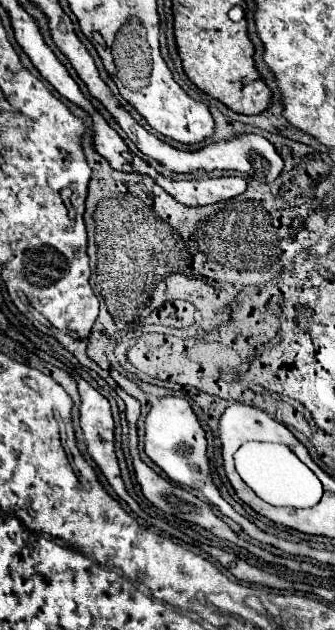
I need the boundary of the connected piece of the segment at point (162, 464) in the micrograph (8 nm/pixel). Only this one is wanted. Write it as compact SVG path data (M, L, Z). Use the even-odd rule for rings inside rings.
M162 397L158 403L152 405L150 413L146 415L146 435L144 435L144 451L146 455L178 485L188 485L192 489L196 489L198 493L202 493L206 497L206 501L210 505L216 505L220 509L222 515L230 517L232 521L236 521L244 533L248 533L252 539L260 541L260 543L268 543L268 545L274 545L278 549L282 549L284 553L290 553L290 555L298 555L298 557L310 557L310 559L316 559L316 549L308 547L308 545L300 545L300 543L292 543L292 541L284 541L284 539L278 539L274 535L268 535L264 531L260 531L254 523L250 523L248 519L244 519L242 515L238 515L232 505L228 505L216 485L212 483L212 477L210 477L210 465L208 465L208 457L206 457L206 437L204 437L204 429L200 427L190 403L182 397Z

